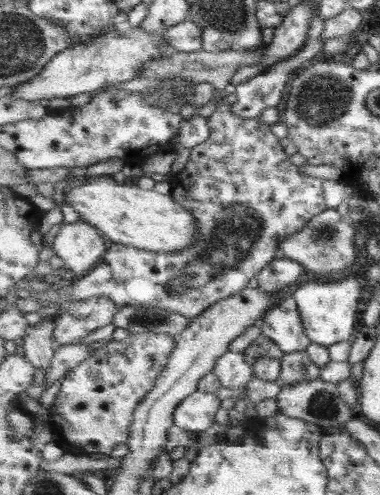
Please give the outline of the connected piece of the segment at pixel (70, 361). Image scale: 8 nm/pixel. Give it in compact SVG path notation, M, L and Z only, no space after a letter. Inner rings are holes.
M75 342L57 346L56 355L53 357L51 366L46 372L46 382L53 384L61 380L70 370L77 368L84 360L90 357L95 349L89 349L90 344Z

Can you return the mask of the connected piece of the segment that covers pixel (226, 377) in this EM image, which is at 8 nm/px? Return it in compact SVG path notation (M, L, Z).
M228 350L214 368L214 373L220 378L222 386L233 391L247 390L248 384L253 380L254 367L245 362L245 355L240 352Z

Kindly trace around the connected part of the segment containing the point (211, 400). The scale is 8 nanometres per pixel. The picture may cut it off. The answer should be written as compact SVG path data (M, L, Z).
M197 390L176 408L175 425L189 434L203 433L215 424L215 414L221 405L216 394Z

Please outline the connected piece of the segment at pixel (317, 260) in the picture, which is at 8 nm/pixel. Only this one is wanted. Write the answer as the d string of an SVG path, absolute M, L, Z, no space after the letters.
M337 208L325 209L321 214L314 216L301 230L287 235L277 251L277 257L288 258L300 262L308 275L317 274L320 278L339 278L341 270L347 274L351 264L357 260L355 252L355 228L343 220Z

